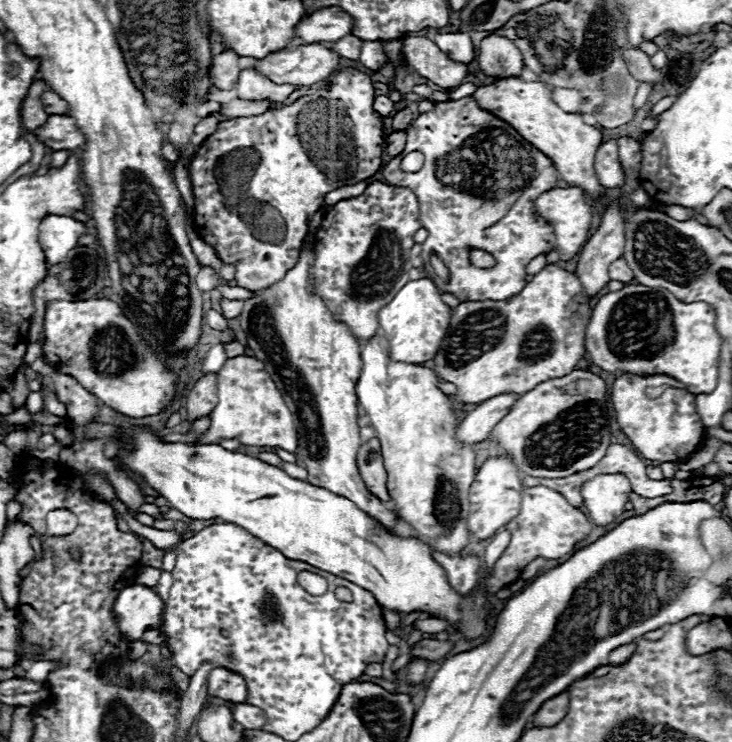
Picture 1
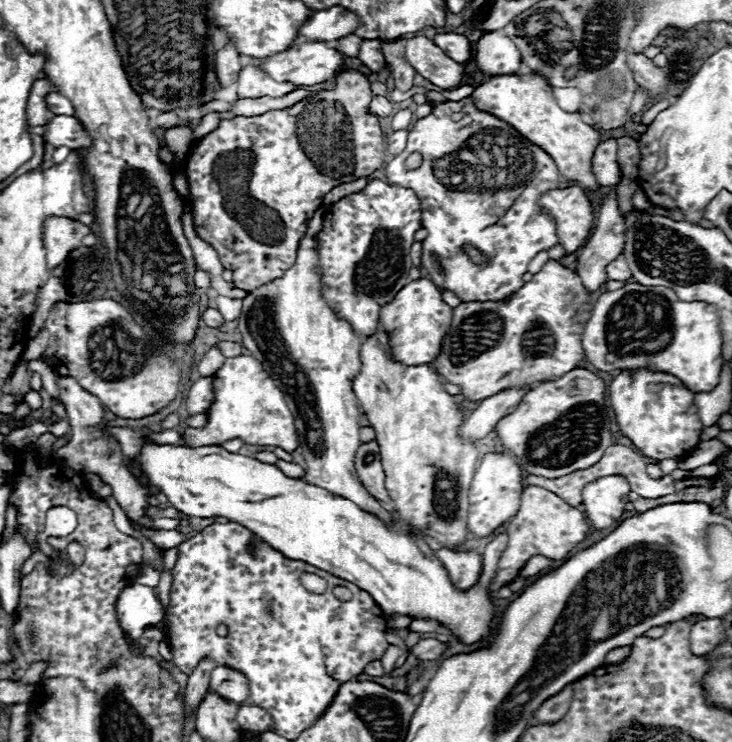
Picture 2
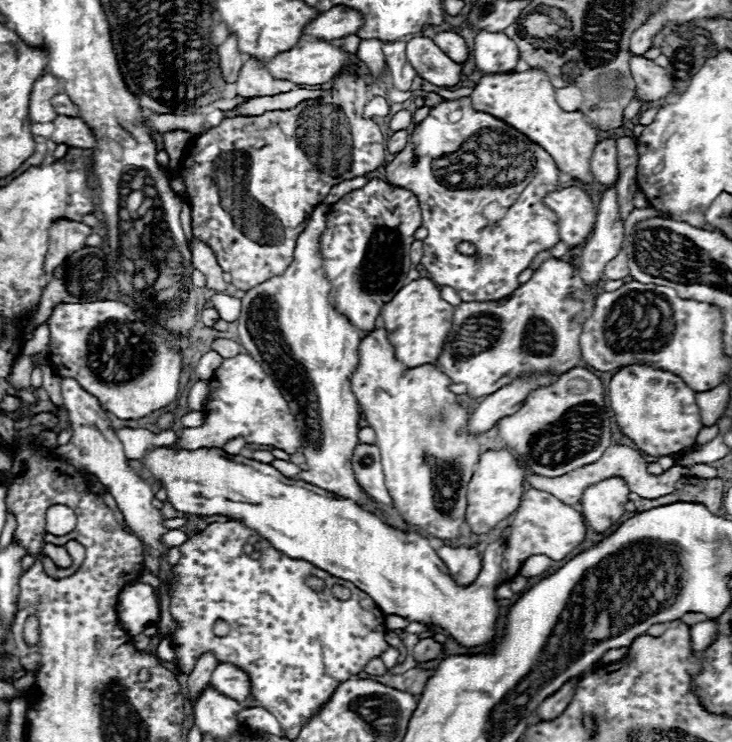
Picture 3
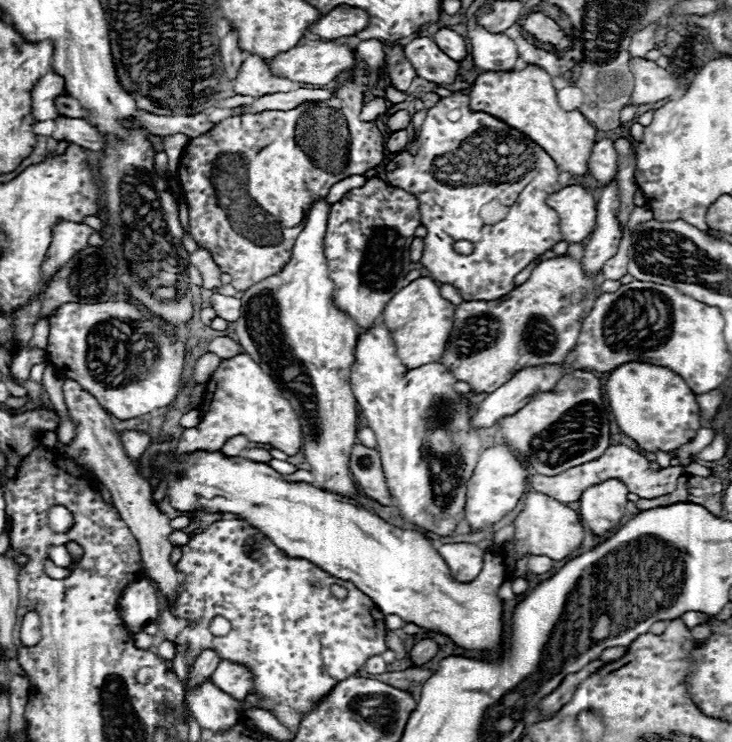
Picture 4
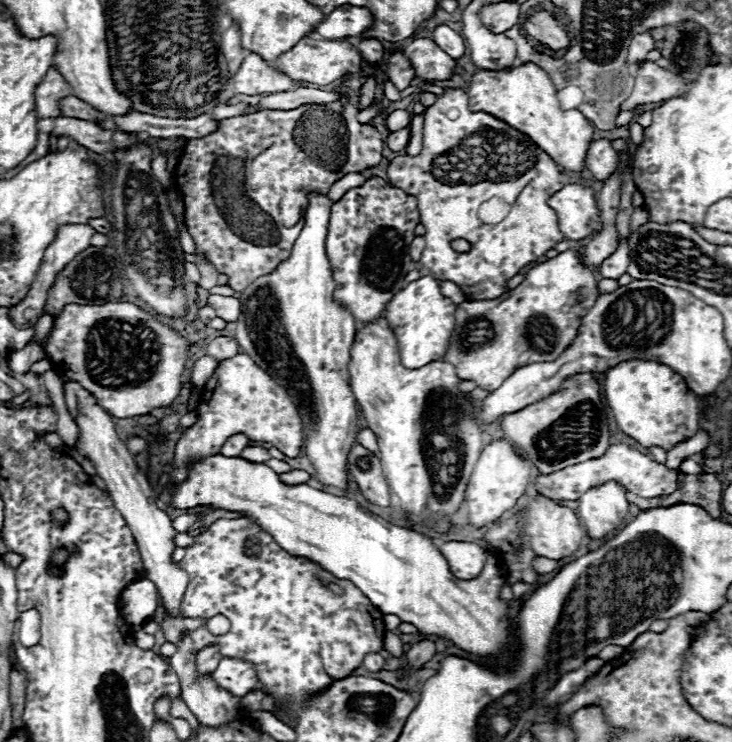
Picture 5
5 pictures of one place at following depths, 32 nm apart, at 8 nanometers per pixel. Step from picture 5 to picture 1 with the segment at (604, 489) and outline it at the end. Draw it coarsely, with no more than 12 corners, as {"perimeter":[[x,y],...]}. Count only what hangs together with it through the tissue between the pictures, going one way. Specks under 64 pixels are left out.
{"perimeter":[[600,474],[582,486],[590,522],[612,524],[632,488],[624,474]]}

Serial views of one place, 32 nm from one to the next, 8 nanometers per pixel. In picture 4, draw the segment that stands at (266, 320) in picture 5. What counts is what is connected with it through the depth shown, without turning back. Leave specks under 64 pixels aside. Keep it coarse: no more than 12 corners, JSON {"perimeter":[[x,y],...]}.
{"perimeter":[[314,200],[236,338],[290,394],[312,472],[352,496],[360,328],[332,302]]}

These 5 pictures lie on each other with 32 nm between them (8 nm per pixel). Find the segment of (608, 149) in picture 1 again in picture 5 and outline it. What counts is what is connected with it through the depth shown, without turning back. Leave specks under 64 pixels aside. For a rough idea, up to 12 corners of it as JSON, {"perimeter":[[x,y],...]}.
{"perimeter":[[592,140],[584,164],[594,178],[616,170],[610,140]]}

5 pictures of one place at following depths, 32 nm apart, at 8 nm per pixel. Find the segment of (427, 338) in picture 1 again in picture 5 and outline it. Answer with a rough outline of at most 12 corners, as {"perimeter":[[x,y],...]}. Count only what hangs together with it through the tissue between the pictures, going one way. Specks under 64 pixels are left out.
{"perimeter":[[432,276],[386,304],[400,360],[442,360],[456,304]]}

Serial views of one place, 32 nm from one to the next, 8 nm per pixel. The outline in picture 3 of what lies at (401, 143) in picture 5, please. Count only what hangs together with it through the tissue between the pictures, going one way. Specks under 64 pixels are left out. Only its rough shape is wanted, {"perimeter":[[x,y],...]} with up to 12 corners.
{"perimeter":[[398,130],[388,138],[390,154],[402,152],[410,130]]}

